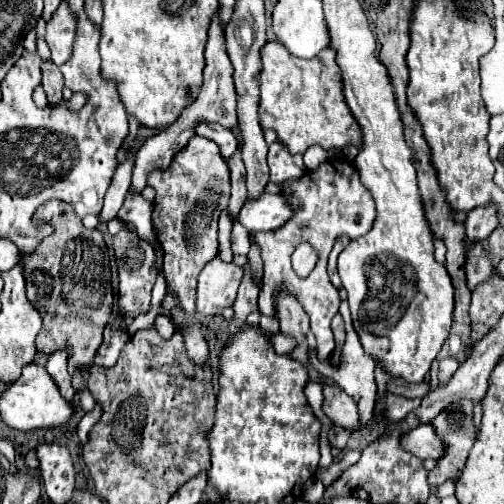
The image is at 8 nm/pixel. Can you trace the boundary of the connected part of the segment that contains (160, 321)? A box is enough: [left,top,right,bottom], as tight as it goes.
[155,315,175,339]

